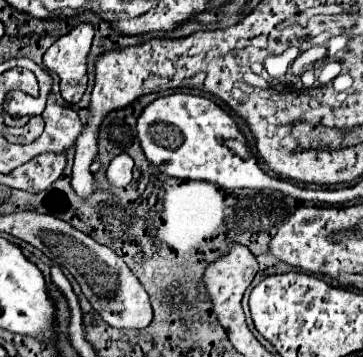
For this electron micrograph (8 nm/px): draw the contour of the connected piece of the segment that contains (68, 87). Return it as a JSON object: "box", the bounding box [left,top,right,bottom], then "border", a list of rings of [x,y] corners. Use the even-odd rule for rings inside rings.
{"box":[43,25,94,103],"border":[[[74,25],[70,33],[57,39],[43,56],[43,65],[60,79],[62,99],[66,103],[78,103],[86,91],[86,55],[94,39],[94,25]]]}

